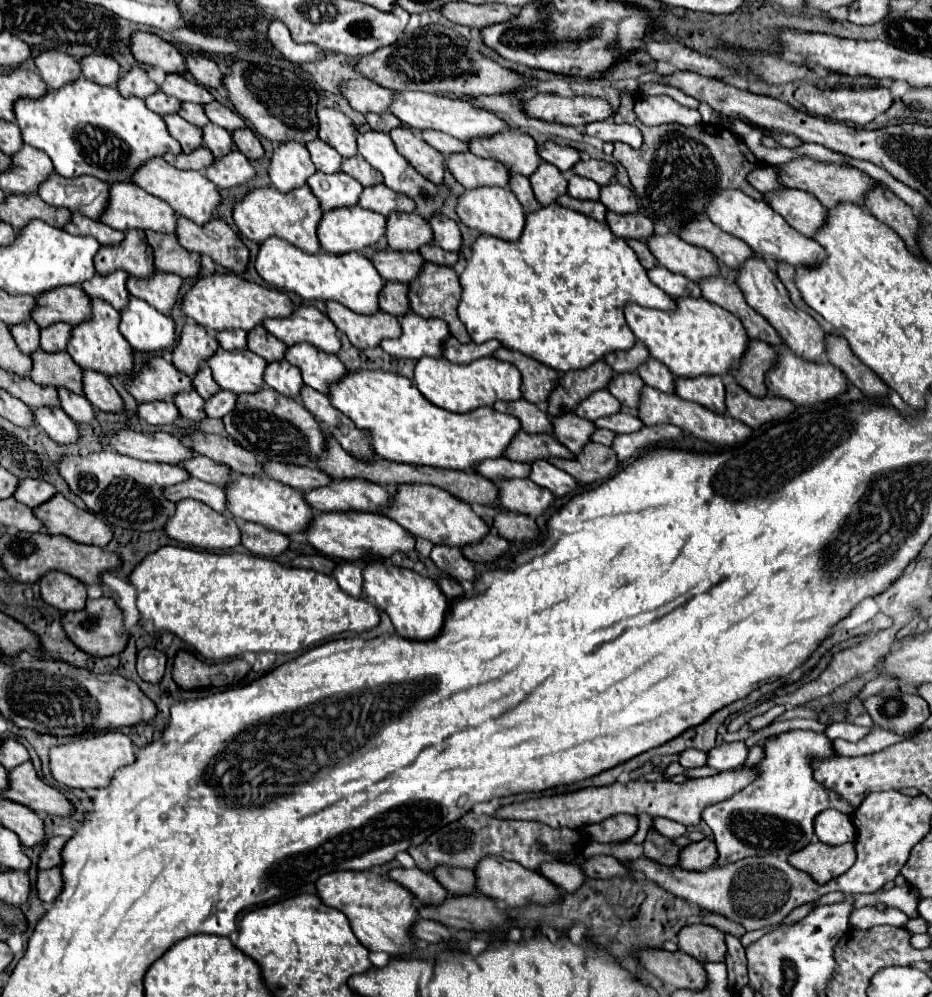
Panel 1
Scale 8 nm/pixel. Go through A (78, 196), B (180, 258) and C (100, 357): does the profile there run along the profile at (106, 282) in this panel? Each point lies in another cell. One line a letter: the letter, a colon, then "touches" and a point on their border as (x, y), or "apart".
A: apart
B: apart
C: touches (106, 301)

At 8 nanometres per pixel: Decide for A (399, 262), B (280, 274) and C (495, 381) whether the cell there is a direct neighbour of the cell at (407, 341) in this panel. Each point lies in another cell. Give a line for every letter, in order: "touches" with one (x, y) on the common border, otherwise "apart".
A: apart
B: apart
C: touches (431, 356)

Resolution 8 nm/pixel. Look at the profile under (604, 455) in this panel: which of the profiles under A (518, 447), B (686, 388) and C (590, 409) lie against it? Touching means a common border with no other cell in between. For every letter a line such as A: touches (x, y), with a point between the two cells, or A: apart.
A: touches (561, 457)
B: apart
C: apart

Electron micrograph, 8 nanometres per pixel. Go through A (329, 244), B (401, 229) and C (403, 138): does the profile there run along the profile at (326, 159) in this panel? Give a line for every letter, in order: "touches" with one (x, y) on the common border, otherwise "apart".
A: apart
B: apart
C: apart

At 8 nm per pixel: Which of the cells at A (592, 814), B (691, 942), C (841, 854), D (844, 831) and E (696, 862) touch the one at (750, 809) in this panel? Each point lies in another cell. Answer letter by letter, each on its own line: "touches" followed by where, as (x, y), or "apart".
A: touches (731, 795)
B: apart
C: touches (799, 849)
D: touches (823, 811)
E: touches (716, 848)

